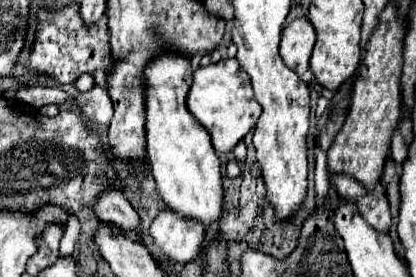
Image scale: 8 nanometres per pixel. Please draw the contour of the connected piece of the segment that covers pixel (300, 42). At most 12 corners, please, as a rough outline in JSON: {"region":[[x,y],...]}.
{"region":[[308,18],[286,24],[280,42],[284,64],[302,76],[316,34]]}

